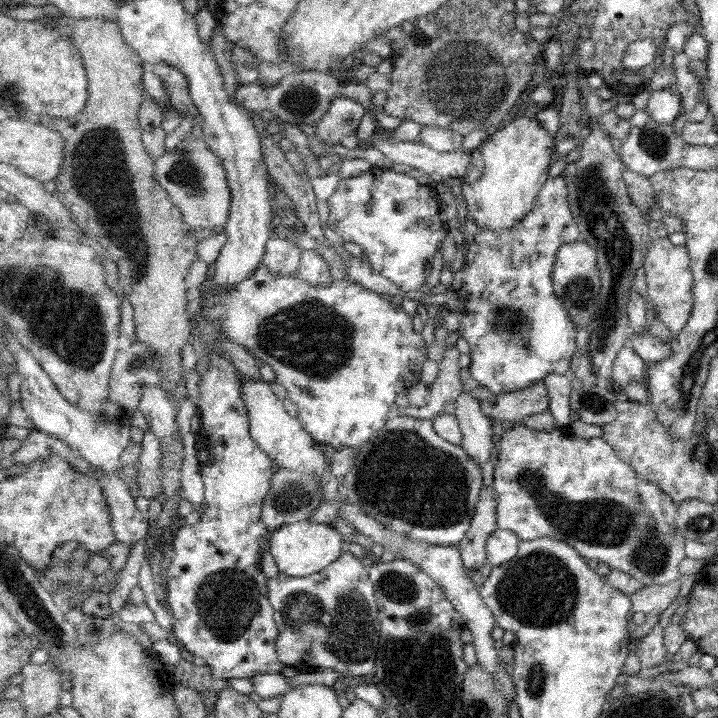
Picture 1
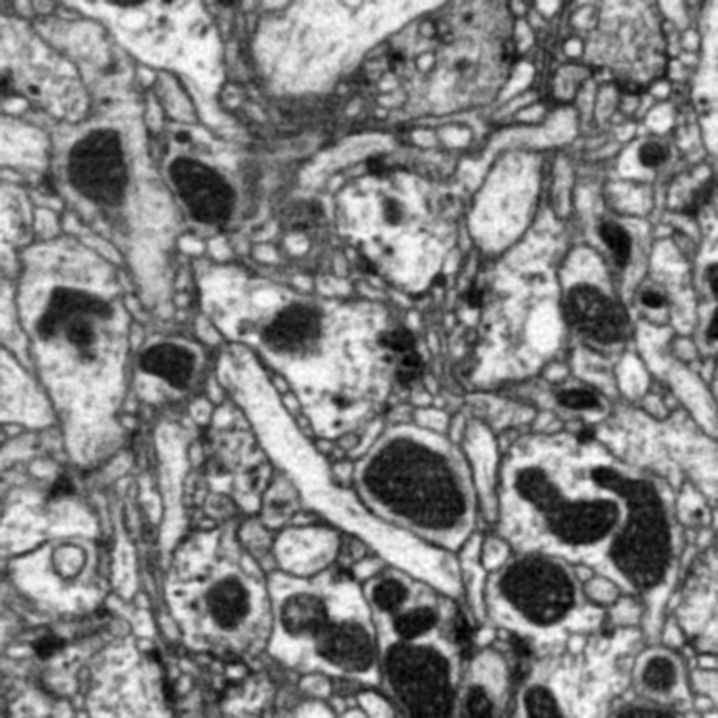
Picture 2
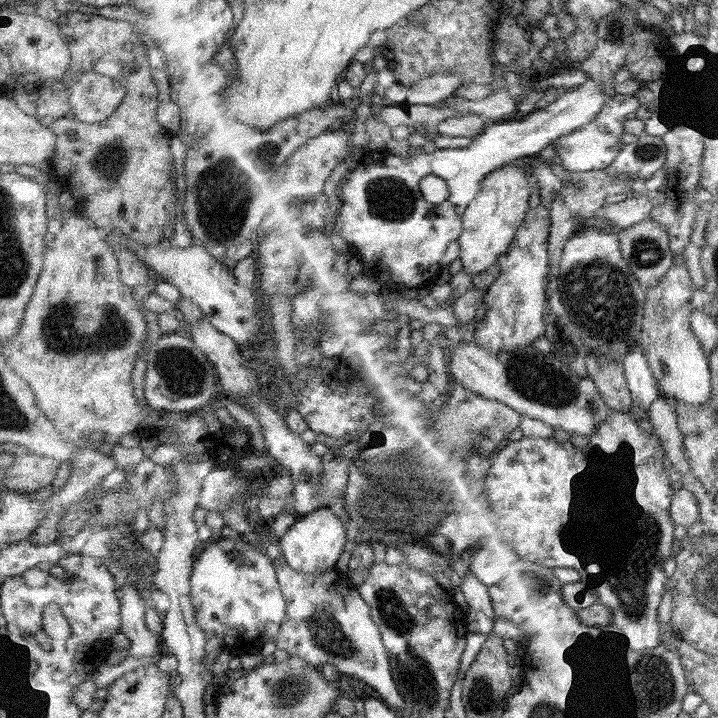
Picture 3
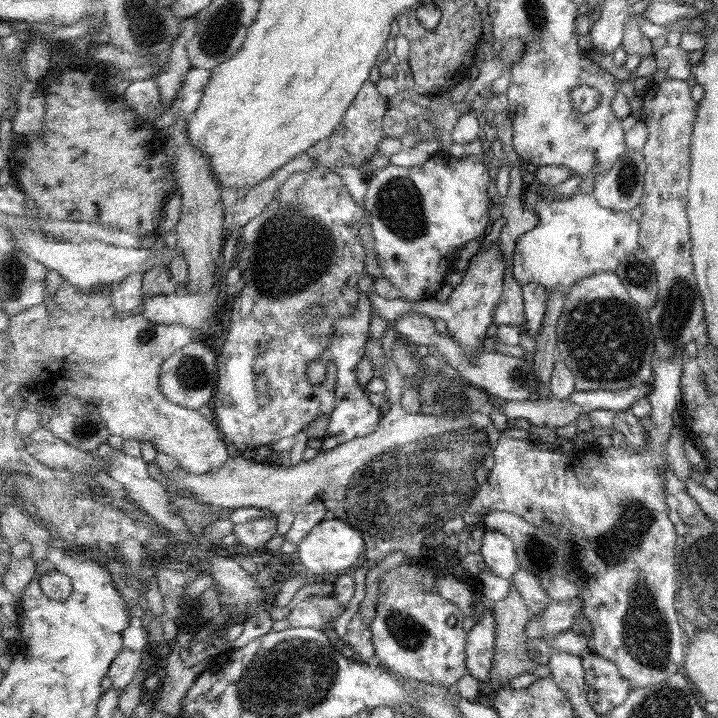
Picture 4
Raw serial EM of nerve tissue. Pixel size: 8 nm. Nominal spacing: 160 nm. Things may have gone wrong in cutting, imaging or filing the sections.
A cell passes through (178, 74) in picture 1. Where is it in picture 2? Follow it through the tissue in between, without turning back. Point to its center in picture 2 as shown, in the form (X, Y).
(178, 106)

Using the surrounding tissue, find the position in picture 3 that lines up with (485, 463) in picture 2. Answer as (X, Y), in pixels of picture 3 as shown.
(478, 461)

